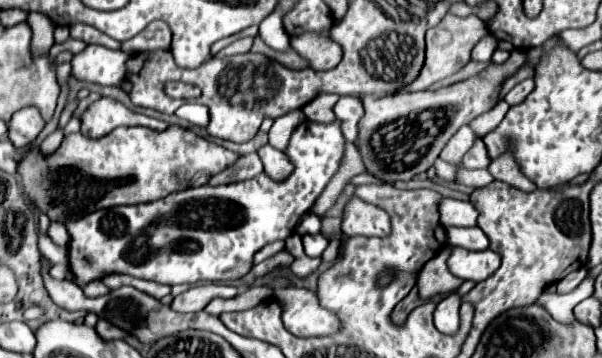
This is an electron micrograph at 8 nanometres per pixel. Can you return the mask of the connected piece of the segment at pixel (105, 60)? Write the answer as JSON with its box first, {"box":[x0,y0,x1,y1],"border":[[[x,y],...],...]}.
{"box":[72,46,130,86],"border":[[[86,46],[72,58],[72,76],[102,86],[118,86],[126,78],[126,62],[130,56],[122,50]]]}

